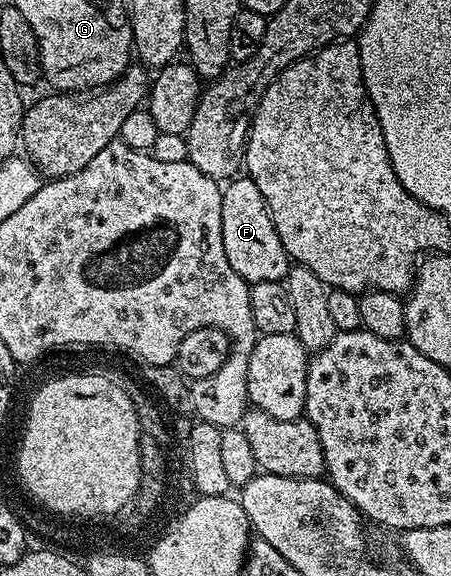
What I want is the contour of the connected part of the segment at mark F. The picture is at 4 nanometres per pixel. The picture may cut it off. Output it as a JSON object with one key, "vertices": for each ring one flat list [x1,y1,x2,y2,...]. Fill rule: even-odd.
{"vertices":[[247,175,234,176,222,188,221,218,223,251,227,251,227,263,231,263,231,271,235,271,235,275,242,277,249,285,284,282,291,268,291,259,275,231,275,223,259,187,255,187]]}

